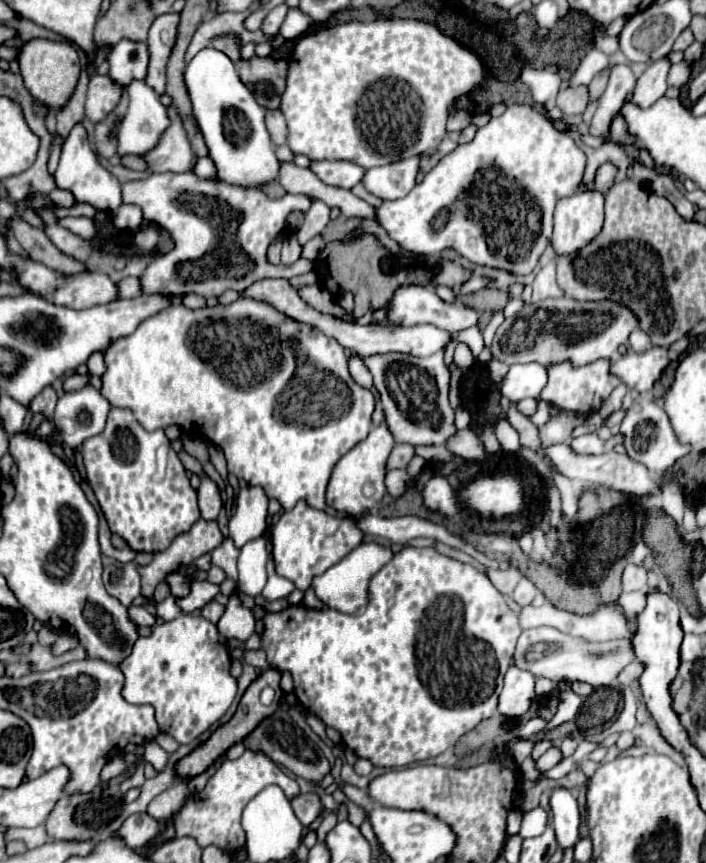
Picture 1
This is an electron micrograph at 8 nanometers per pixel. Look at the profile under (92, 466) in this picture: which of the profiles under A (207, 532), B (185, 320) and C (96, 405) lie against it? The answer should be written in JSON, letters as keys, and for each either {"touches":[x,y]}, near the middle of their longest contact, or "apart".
{"A":{"touches":[177,535]},"B":{"touches":[136,419]},"C":{"touches":[101,431]}}

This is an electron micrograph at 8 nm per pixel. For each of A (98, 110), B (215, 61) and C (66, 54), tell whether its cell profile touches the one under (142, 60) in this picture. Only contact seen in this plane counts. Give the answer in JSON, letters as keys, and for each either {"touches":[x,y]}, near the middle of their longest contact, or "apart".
{"A":{"touches":[115,81]},"B":"apart","C":"apart"}

